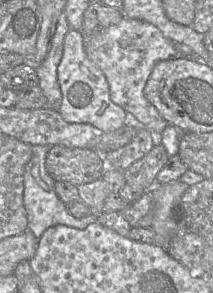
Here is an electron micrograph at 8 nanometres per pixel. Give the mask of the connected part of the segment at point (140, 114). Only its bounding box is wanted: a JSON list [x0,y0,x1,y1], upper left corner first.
[84,17,191,126]

